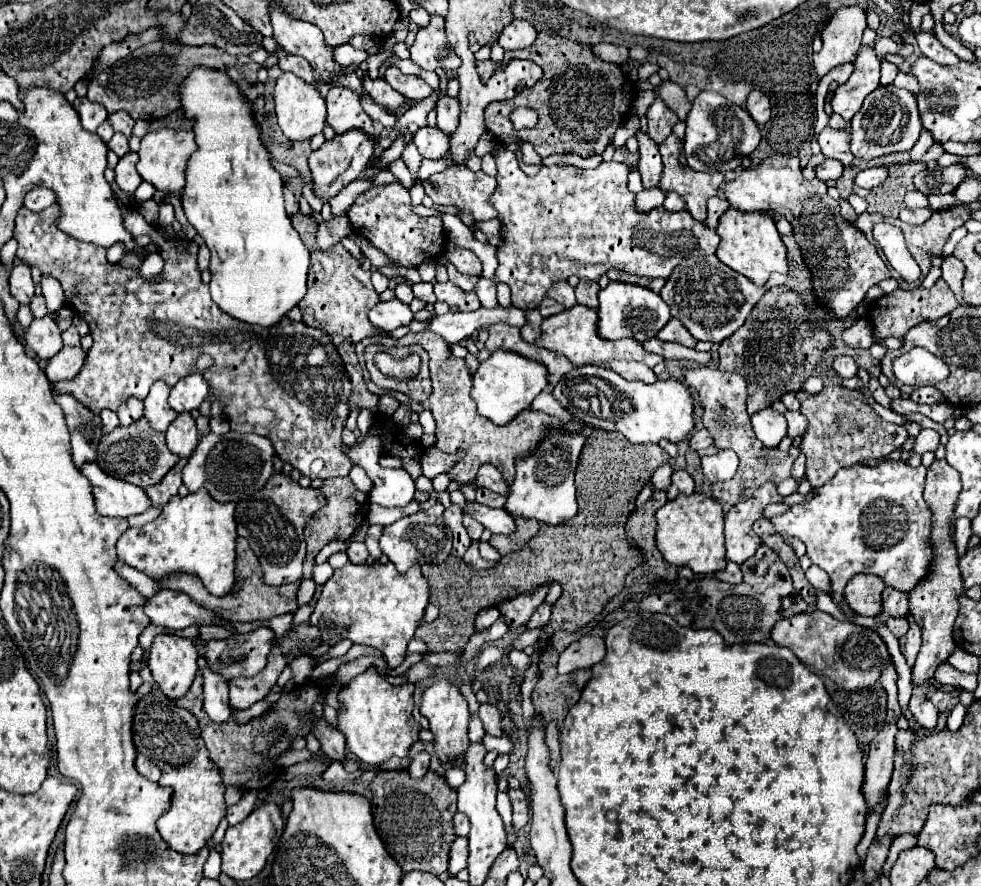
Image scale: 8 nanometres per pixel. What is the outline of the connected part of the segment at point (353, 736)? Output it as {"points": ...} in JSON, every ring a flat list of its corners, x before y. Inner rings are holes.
{"points":[[374,666,358,674,338,694,342,710,338,712,338,730,346,736,348,750,366,764,382,764,392,756,406,758,410,746,418,740,420,726,412,718,414,684,390,686],[418,728,418,732,416,732]]}

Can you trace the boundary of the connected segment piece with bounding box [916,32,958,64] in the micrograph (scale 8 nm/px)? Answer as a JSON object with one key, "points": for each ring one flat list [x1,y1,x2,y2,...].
{"points":[[930,32,916,34,916,42,920,46,920,52,924,56,936,60,938,64,956,64,958,62,958,56,954,52,950,52,946,46,942,46,942,42]]}

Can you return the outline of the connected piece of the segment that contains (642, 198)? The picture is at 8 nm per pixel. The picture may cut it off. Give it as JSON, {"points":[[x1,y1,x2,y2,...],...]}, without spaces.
{"points":[[642,190,636,194,636,208,640,212,648,212,648,210,654,210,658,206,662,206,664,202,664,192,662,190]]}

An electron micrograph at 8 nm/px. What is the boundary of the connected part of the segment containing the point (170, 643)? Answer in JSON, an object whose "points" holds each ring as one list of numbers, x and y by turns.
{"points":[[166,634,156,636,150,648,148,668,166,698,182,698,198,672,198,652,194,642]]}

